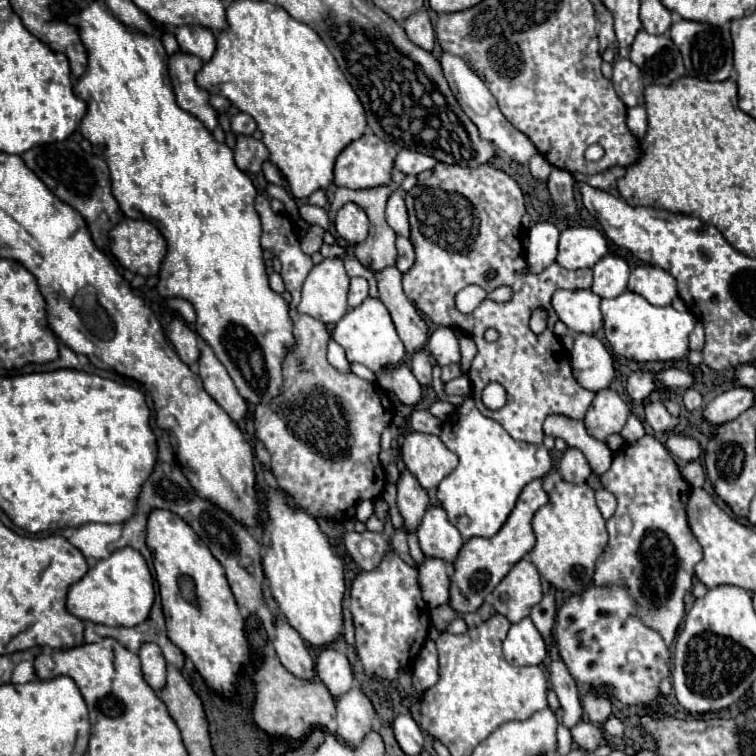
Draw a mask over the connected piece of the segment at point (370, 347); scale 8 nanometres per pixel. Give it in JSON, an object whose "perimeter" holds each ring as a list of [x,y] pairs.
{"perimeter":[[[367,297],[359,307],[349,309],[345,317],[335,325],[331,337],[345,349],[349,363],[361,363],[371,371],[381,371],[385,367],[395,367],[405,357],[405,347],[395,331],[387,307],[373,297]]]}

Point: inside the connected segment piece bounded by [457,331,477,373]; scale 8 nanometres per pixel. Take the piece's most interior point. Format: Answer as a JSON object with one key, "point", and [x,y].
{"point":[468,349]}

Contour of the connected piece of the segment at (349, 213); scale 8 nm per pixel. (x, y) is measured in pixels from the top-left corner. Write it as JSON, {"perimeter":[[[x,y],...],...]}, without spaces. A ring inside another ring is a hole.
{"perimeter":[[[345,203],[335,217],[335,229],[341,239],[355,245],[361,243],[369,233],[369,219],[365,211],[355,203]]]}

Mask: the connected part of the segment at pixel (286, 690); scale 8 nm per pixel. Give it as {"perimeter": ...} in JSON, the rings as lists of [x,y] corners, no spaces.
{"perimeter":[[[267,655],[253,675],[255,701],[253,721],[269,735],[283,735],[299,739],[313,727],[325,727],[335,717],[335,703],[321,681],[301,681],[293,677],[275,657]]]}

